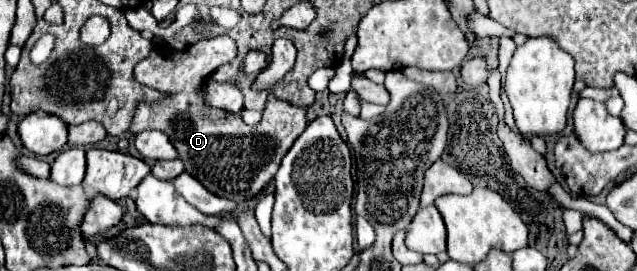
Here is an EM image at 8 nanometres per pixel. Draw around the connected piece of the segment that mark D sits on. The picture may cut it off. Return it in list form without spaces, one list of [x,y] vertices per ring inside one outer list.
[[[227,35],[203,37],[183,53],[173,53],[167,47],[153,47],[147,59],[135,67],[135,79],[155,91],[165,93],[161,101],[141,101],[131,121],[131,133],[141,129],[159,129],[169,139],[185,165],[185,171],[193,175],[203,187],[219,197],[227,197],[243,205],[255,199],[273,179],[295,139],[307,127],[307,107],[293,105],[289,101],[269,95],[263,117],[257,125],[245,125],[239,115],[209,107],[203,99],[205,79],[223,63],[229,63],[237,55],[237,45]]]

